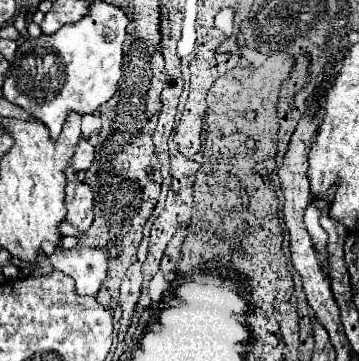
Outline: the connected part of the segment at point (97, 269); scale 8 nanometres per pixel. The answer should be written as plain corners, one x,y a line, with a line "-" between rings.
98,248
56,250
48,260
56,270
74,278
80,296
96,296
108,270
108,254

